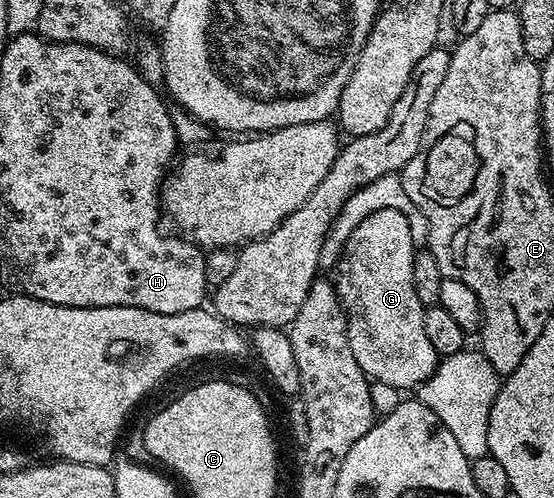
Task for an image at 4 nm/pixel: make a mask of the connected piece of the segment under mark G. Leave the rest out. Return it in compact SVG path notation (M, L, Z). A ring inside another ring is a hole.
M380 208L352 228L336 263L336 289L346 314L348 348L367 378L394 390L413 391L421 386L440 361L436 348L424 336L426 311L412 285L415 249L408 216L396 208Z

